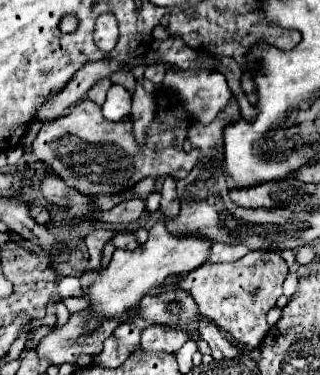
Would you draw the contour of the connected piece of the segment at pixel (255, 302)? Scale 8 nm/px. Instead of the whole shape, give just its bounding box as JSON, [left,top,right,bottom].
[177,250,287,348]

